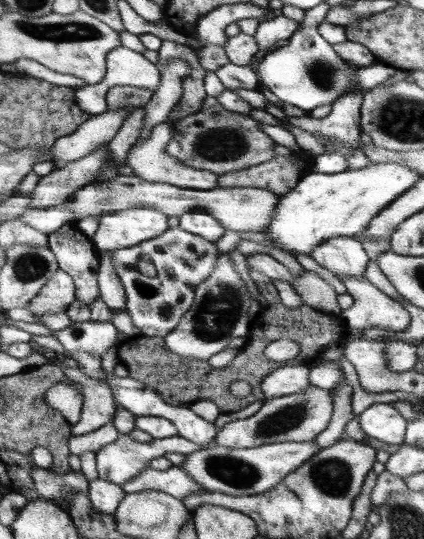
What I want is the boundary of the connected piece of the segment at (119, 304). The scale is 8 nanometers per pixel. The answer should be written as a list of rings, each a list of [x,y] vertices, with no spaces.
[[[112,250],[99,251],[100,263],[97,273],[98,289],[101,300],[113,311],[125,311],[125,289],[113,269]]]

